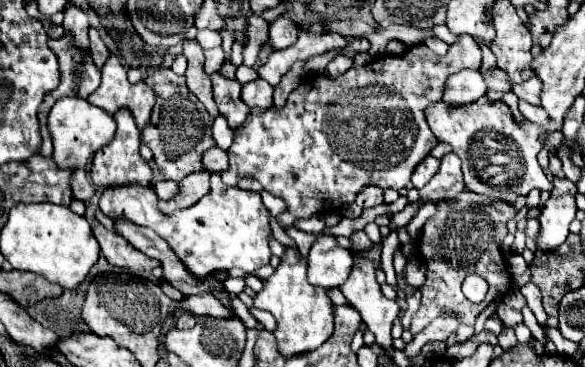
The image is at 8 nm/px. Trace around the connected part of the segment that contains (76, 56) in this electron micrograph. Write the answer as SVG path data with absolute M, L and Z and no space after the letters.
M62 36L58 40L48 42L50 50L54 50L58 64L60 64L60 86L52 92L46 94L40 110L38 110L38 122L40 122L40 134L42 134L42 144L40 144L40 154L42 156L52 156L52 140L50 132L46 128L46 118L50 108L64 96L80 96L88 98L98 84L100 84L100 72L96 70L90 54L84 54L76 48L70 46L70 38Z

